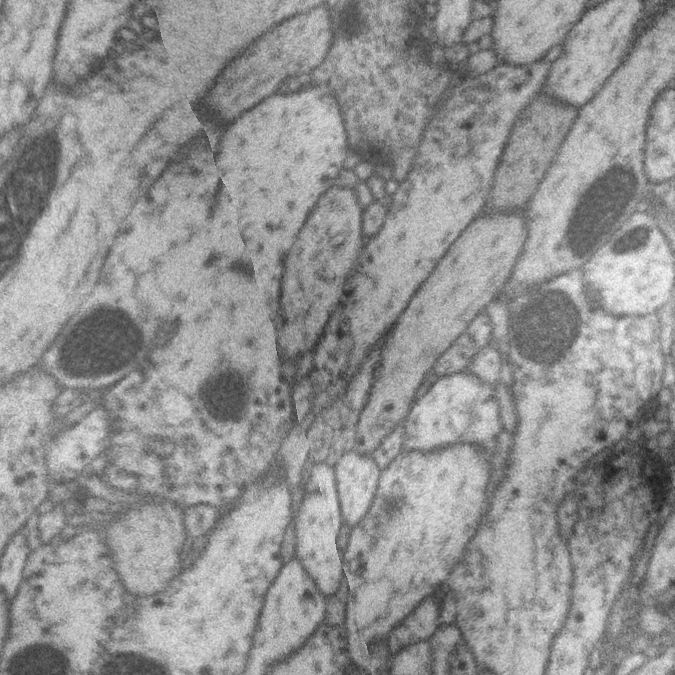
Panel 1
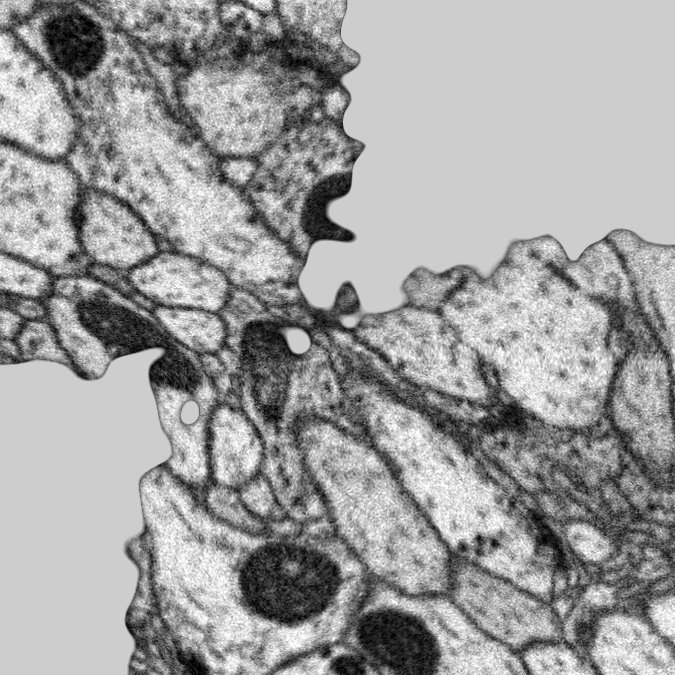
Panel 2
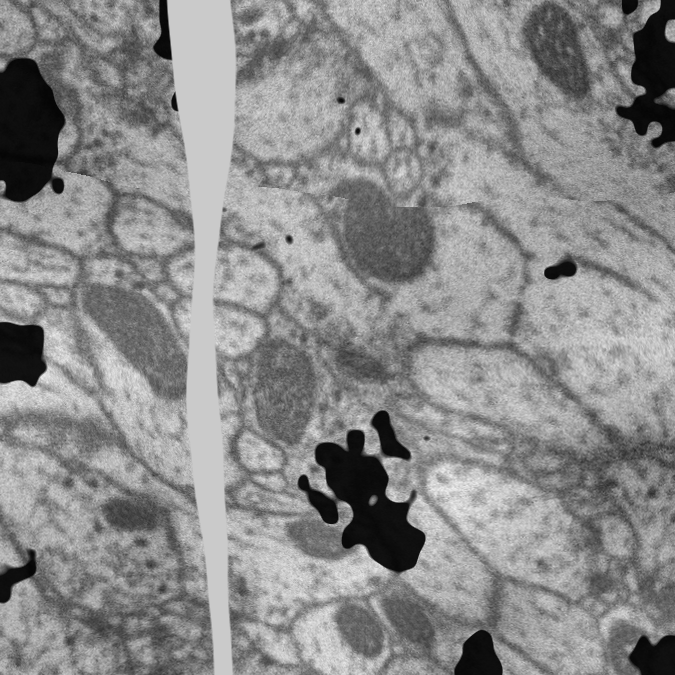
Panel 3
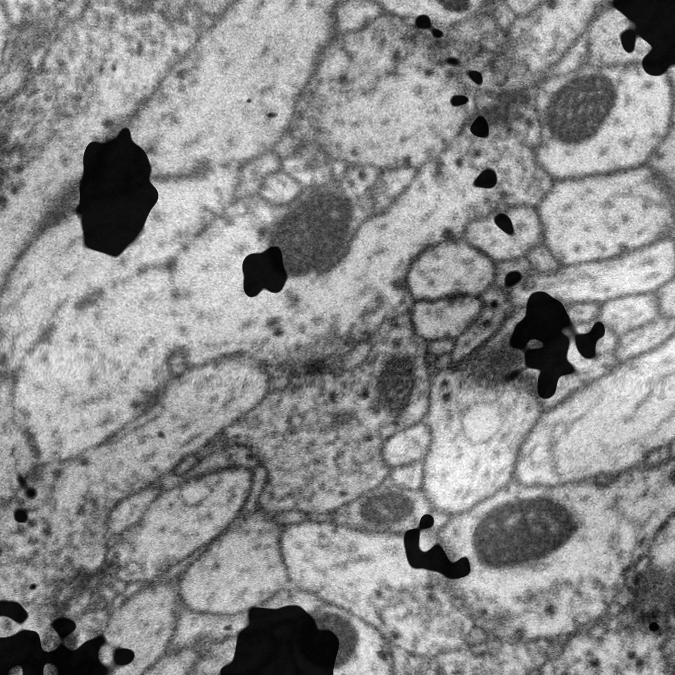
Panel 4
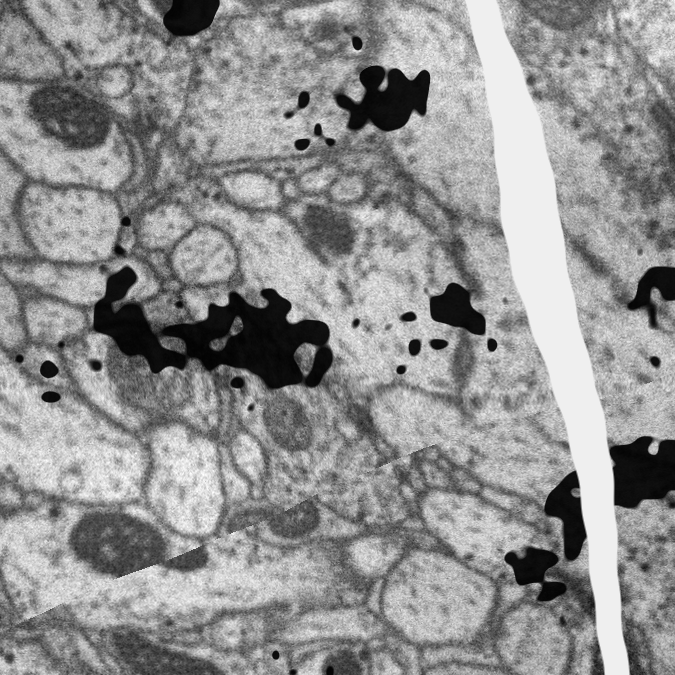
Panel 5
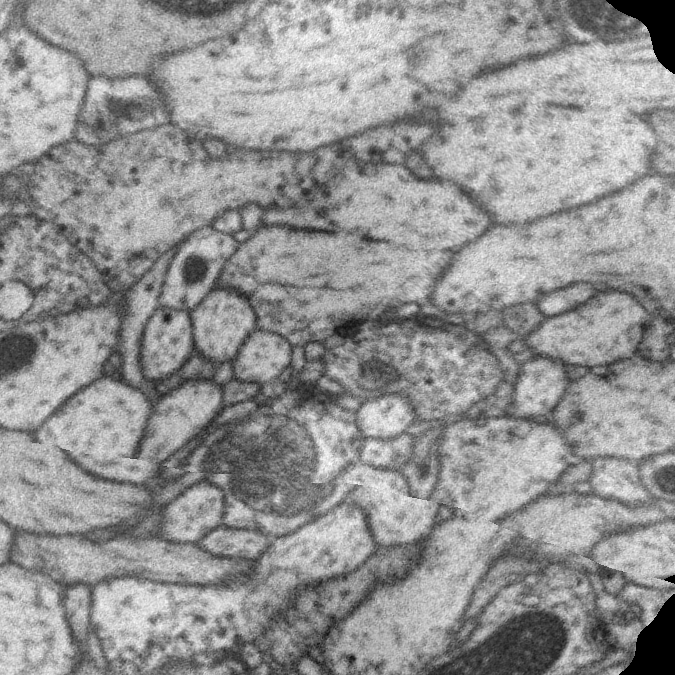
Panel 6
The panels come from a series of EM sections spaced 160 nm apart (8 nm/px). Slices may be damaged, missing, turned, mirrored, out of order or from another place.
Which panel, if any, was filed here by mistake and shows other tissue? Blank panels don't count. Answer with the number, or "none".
none

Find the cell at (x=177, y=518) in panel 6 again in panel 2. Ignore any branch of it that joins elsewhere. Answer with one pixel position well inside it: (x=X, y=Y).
(x=1, y=323)

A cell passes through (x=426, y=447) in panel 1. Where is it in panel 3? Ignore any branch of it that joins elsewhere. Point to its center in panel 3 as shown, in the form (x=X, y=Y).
(x=258, y=455)

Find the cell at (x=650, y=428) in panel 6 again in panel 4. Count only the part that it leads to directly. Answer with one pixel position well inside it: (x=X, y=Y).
(x=241, y=570)

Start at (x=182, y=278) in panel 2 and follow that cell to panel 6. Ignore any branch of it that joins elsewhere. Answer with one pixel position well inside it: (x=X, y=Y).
(x=224, y=318)

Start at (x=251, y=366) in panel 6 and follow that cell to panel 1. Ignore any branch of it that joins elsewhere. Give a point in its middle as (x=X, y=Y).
(x=358, y=479)

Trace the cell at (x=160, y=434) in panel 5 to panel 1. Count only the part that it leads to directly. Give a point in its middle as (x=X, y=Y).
(x=423, y=507)

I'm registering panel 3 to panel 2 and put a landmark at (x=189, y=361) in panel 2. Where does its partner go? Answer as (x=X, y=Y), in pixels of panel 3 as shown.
(x=175, y=364)

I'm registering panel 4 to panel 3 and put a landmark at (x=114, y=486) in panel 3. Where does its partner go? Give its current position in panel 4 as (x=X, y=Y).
(x=548, y=501)

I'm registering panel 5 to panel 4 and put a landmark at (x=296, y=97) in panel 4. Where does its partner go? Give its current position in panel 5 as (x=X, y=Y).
(x=348, y=88)

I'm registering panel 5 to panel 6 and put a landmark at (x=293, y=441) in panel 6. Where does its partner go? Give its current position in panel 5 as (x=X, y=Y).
(x=192, y=384)

